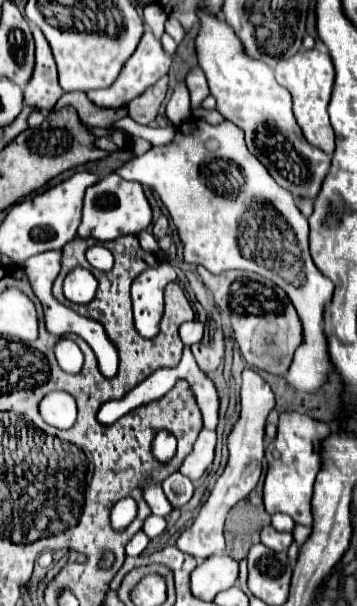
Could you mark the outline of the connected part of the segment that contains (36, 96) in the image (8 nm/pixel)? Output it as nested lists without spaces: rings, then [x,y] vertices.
[[[31,26],[31,30],[35,38],[35,66],[33,78],[23,88],[25,104],[39,106],[41,110],[51,110],[51,106],[55,106],[55,102],[61,98],[63,90],[57,82],[57,66],[53,62],[49,42],[37,26]]]

